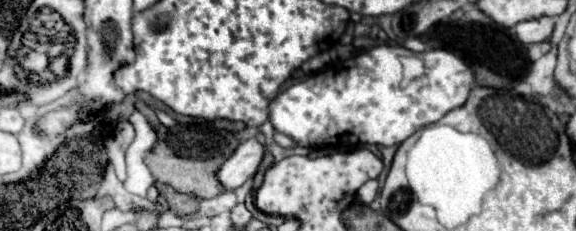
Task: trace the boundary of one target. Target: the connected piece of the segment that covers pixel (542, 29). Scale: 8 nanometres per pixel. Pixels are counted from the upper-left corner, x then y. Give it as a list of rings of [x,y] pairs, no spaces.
[[[543,16],[537,20],[519,22],[513,30],[515,30],[515,36],[519,38],[519,42],[533,44],[533,42],[547,42],[553,34],[553,28],[555,28],[555,18]]]

